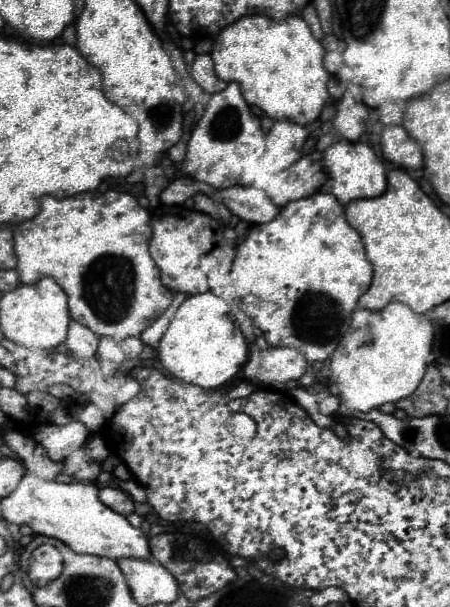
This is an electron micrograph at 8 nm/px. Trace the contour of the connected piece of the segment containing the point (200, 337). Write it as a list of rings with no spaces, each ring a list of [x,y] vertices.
[[[211,291],[189,295],[183,301],[175,317],[171,319],[157,351],[161,365],[173,377],[203,389],[213,389],[233,379],[243,369],[249,355],[247,339],[233,321],[229,305]]]

